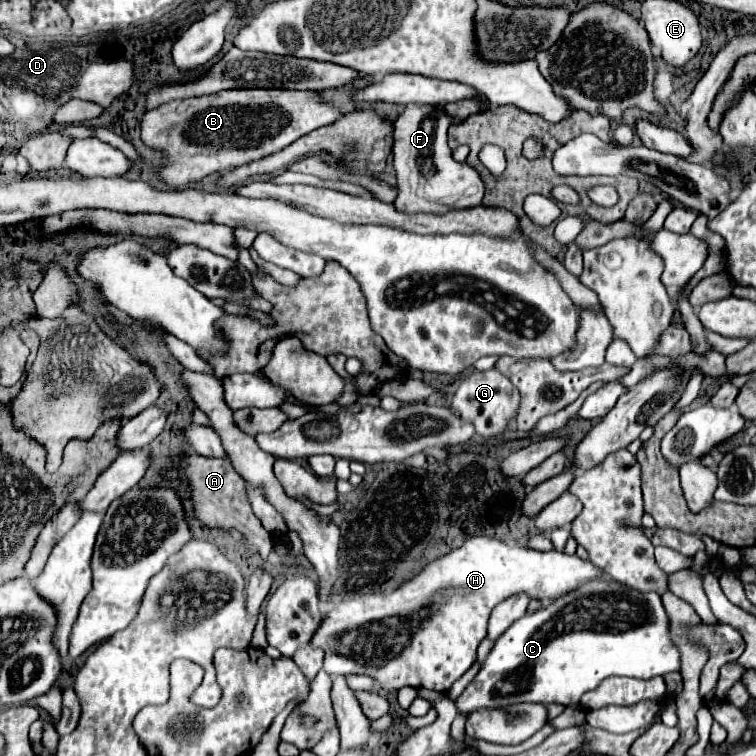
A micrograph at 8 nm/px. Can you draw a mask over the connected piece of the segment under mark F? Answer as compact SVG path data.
M407 104L395 120L393 164L397 166L397 208L407 212L435 212L477 206L483 200L483 182L469 166L451 158L447 130L453 118L439 104Z

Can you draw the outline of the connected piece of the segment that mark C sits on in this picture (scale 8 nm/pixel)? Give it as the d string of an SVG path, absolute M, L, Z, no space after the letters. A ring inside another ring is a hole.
M587 580L575 590L561 594L557 600L539 608L533 614L525 614L513 622L495 642L493 650L485 658L475 680L455 700L457 714L471 714L481 708L505 708L521 702L537 704L561 704L577 706L579 698L595 690L609 676L631 676L631 678L653 678L669 672L679 672L681 654L669 634L669 618L661 604L659 594L639 592L623 586L615 580Z

